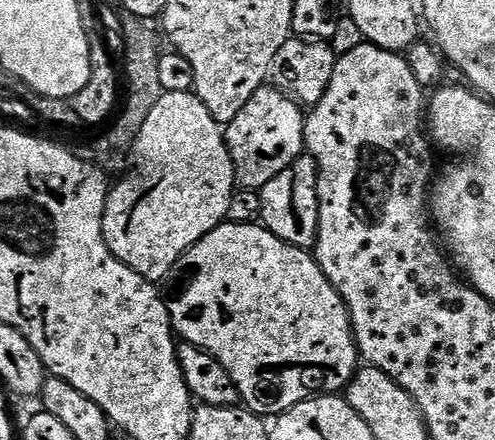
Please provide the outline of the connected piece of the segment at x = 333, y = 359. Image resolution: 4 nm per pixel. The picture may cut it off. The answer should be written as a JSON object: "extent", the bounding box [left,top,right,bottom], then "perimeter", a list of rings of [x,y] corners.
{"extent":[164,223,360,418],"perimeter":[[[261,223],[219,224],[178,259],[169,284],[170,293],[167,291],[164,299],[175,333],[185,343],[209,352],[232,374],[241,403],[257,416],[277,418],[290,408],[291,401],[282,400],[281,394],[266,384],[269,380],[278,388],[290,388],[300,383],[306,372],[314,371],[315,389],[326,390],[333,380],[349,382],[360,367],[350,311],[317,259],[307,249],[276,238]]]}

